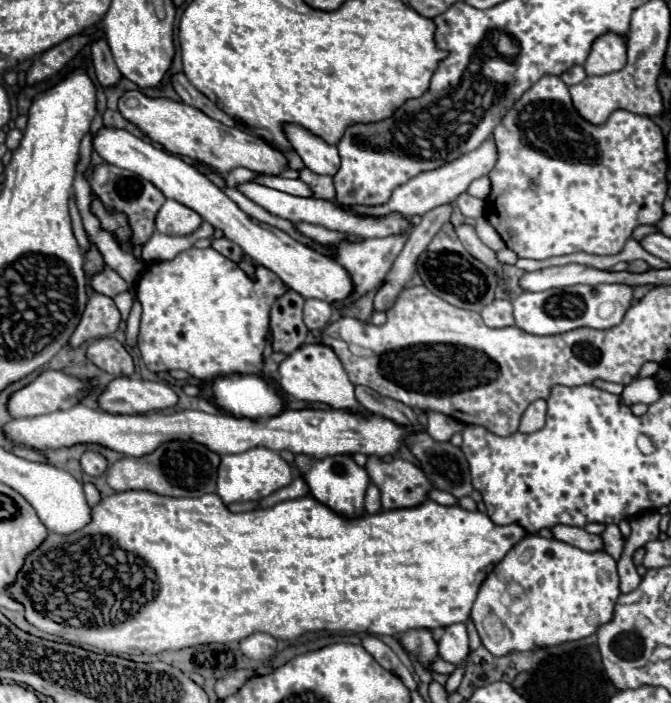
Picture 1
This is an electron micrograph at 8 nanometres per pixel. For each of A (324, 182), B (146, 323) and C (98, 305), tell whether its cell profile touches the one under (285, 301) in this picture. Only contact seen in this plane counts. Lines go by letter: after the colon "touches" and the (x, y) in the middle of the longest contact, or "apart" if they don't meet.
A: apart
B: touches (270, 309)
C: apart

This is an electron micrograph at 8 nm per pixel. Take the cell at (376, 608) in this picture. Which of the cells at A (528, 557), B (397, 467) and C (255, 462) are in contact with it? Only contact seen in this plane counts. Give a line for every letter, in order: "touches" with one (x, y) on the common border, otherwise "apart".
A: touches (490, 572)
B: touches (404, 508)
C: touches (221, 498)

